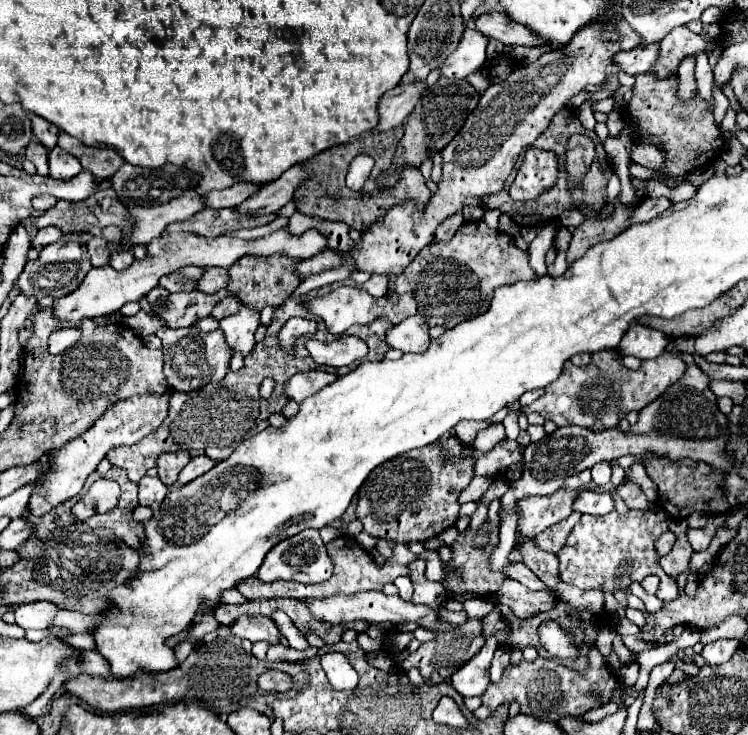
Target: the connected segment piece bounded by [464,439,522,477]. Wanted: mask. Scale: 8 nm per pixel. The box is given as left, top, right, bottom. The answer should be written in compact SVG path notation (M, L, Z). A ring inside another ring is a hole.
M510 439L496 443L496 447L488 453L474 451L474 447L464 447L464 451L468 451L468 455L476 455L474 473L486 475L486 477L496 477L498 473L502 475L510 465L516 465L522 461L522 455L518 451L518 443L510 441Z

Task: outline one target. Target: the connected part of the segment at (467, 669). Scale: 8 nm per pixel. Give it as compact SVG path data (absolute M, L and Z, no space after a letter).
M490 637L486 641L486 645L468 663L464 663L460 667L460 671L456 671L450 677L450 685L462 697L474 697L474 695L484 693L484 689L490 683L488 669L490 669L490 659L492 659L496 649L498 649L498 641L496 641L496 637Z

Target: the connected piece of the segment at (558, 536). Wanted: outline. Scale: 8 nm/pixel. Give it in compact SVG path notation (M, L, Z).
M577 511L572 512L563 521L560 521L558 525L550 527L548 531L542 531L538 537L534 537L534 541L538 543L538 547L542 547L544 551L550 551L550 553L556 553L560 551L560 547L564 547L564 539L568 537L568 531L578 523L578 519L582 516Z

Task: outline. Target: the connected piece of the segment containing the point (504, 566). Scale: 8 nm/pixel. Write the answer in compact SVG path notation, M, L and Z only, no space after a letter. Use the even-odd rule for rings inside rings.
M682 353L682 359L686 363L686 373L680 381L676 381L660 399L650 403L640 411L638 421L630 427L630 431L620 431L618 427L606 429L606 431L592 431L586 427L560 427L552 435L546 435L538 443L530 443L524 451L524 475L522 479L510 483L508 493L502 497L500 507L500 545L492 553L492 569L506 571L512 579L520 581L532 591L544 591L546 585L522 563L508 565L508 553L514 547L514 527L516 527L516 501L528 495L552 495L560 489L566 477L578 475L584 469L592 469L600 461L618 459L622 455L634 455L640 459L644 453L652 453L658 457L666 457L670 461L680 459L692 459L692 461L704 461L712 469L730 469L732 459L724 455L724 443L726 443L726 429L728 419L718 409L716 397L712 395L708 387L708 375L696 367L694 357L688 353Z

